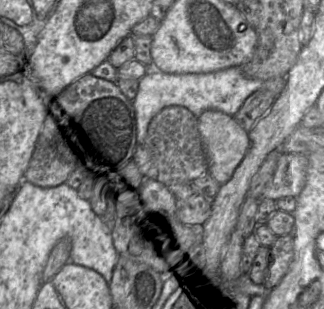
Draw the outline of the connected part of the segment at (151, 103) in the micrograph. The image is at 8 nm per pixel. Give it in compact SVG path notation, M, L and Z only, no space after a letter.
M149 66L146 74L138 80L137 93L132 100L136 123L136 144L143 144L150 120L167 106L185 107L197 118L206 110L217 110L233 117L244 101L257 90L266 89L277 97L285 85L286 77L263 81L247 77L240 67L229 67L203 74L168 74Z

